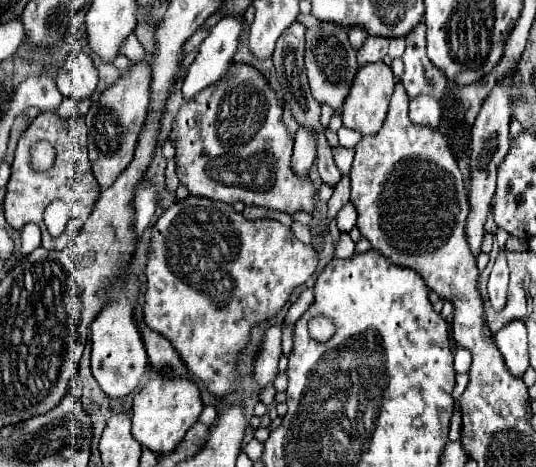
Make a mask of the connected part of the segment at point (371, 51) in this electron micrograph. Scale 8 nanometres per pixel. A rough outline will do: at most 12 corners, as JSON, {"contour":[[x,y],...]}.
{"contour":[[369,36],[357,60],[361,66],[387,60],[389,38]]}

